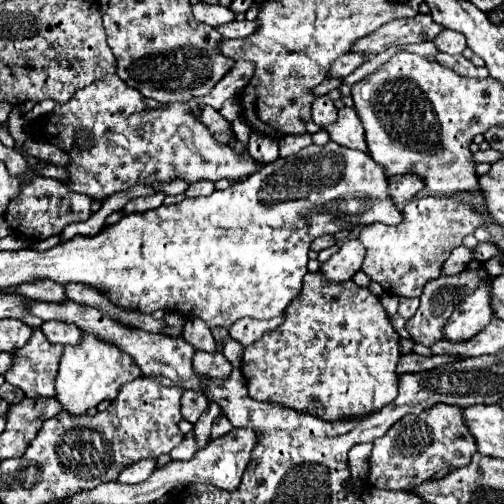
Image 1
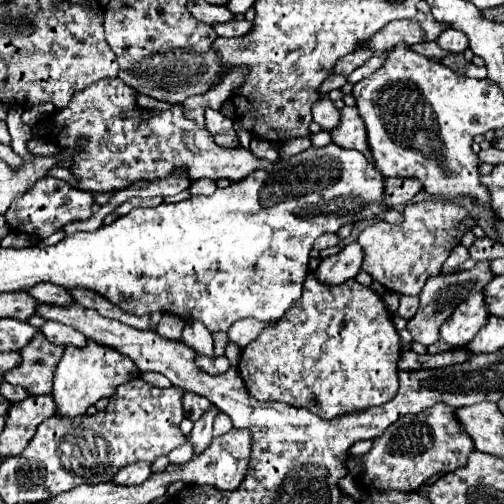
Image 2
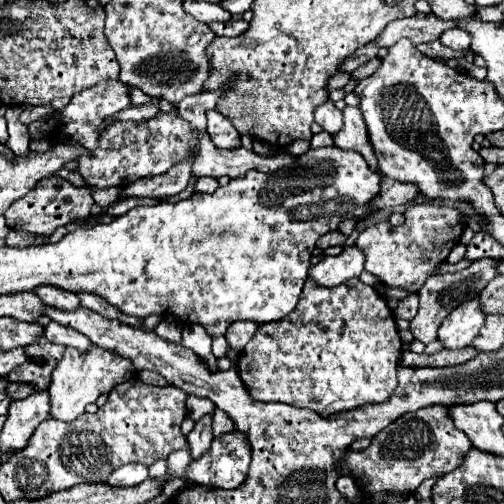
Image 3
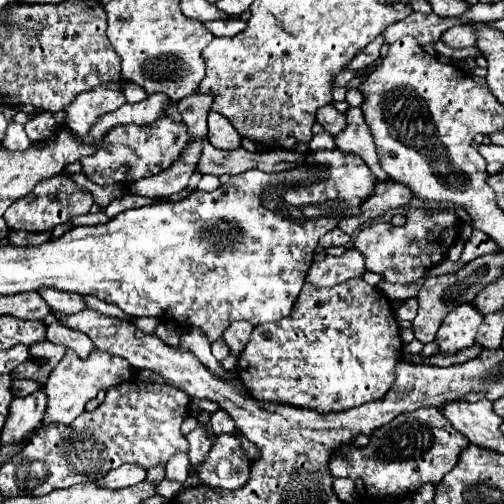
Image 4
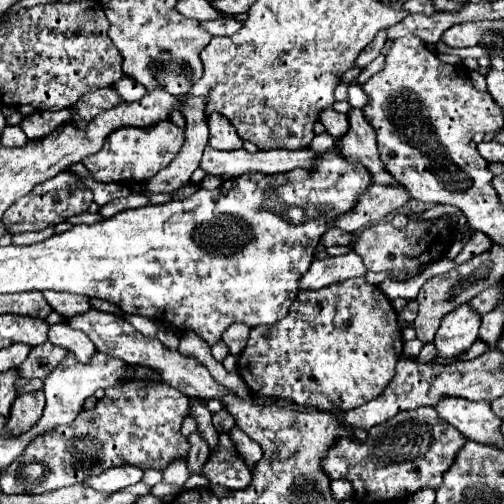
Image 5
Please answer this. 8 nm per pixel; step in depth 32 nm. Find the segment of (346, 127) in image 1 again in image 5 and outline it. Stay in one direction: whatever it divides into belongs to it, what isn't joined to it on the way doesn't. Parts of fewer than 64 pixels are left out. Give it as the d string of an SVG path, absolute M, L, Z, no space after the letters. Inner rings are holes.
M352 108L348 112L348 132L336 140L336 146L344 156L352 156L352 160L360 160L372 176L374 184L396 184L388 172L384 172L384 166L380 164L380 154L376 148L376 132L372 132L372 126L364 118L364 112L360 108Z

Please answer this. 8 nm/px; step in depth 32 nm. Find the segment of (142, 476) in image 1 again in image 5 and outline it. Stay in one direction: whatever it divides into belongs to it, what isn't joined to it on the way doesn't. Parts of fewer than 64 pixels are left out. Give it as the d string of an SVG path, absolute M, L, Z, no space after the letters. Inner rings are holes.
M116 466L108 472L102 472L100 476L92 476L92 480L88 482L82 482L82 484L88 484L96 490L104 490L104 492L118 492L126 486L132 486L136 482L140 482L144 476L144 470L142 468L136 468L136 466Z

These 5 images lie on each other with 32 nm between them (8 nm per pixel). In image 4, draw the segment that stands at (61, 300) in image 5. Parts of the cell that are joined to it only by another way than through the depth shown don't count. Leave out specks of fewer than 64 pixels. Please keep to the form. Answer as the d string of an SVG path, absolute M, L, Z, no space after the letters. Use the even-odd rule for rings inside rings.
M42 288L42 290L38 290L38 294L48 302L48 306L52 310L58 310L62 314L80 312L80 310L86 308L80 294L76 296L72 292L60 292L60 290L54 290L54 288Z

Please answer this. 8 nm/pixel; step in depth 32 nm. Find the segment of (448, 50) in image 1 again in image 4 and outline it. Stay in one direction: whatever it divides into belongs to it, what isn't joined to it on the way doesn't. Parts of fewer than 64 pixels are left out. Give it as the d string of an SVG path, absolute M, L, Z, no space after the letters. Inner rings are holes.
M460 24L460 26L446 30L440 40L450 48L468 48L468 46L472 46L474 38L476 36L472 36L472 28L464 28L464 24Z

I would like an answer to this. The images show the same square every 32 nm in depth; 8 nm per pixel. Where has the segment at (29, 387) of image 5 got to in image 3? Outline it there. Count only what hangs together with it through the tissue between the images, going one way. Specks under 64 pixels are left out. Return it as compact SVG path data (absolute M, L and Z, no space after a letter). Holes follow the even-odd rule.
M6 384L6 394L12 400L20 400L20 398L26 398L28 394L32 394L32 388L24 388L24 384Z

